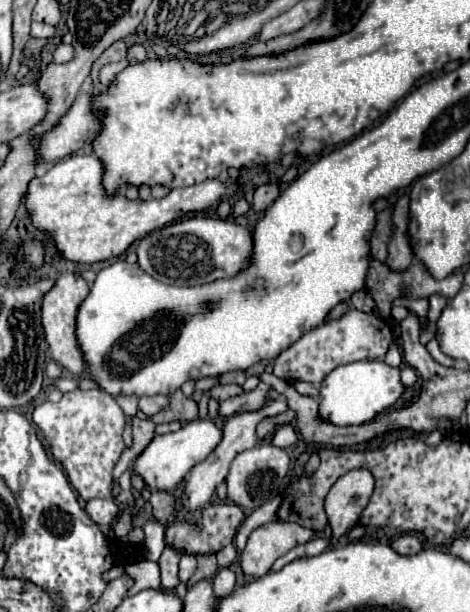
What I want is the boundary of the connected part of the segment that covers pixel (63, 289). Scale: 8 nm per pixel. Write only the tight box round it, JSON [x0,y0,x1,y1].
[42,272,90,376]

